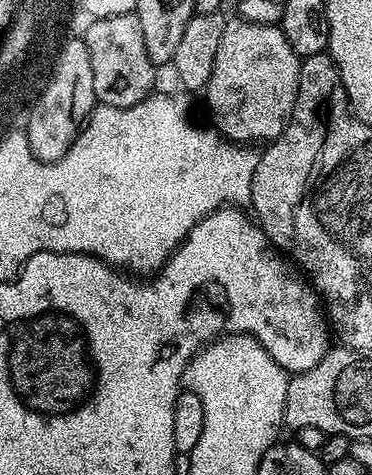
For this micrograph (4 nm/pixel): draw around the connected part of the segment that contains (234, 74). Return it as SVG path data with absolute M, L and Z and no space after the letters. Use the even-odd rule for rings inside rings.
M238 17L228 18L223 24L221 46L217 61L205 88L207 111L211 114L214 130L236 145L266 145L283 131L283 124L291 115L299 88L300 56L293 53L285 33L277 25L253 25Z

